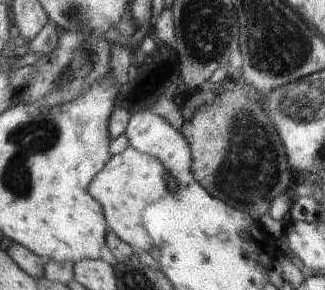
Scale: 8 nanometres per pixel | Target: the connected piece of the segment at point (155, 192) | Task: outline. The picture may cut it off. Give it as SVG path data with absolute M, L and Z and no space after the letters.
M129 146L121 153L110 157L105 169L101 169L101 173L91 181L89 193L91 197L95 197L95 201L101 203L109 230L114 231L118 238L131 247L149 251L153 241L143 227L142 211L149 204L158 202L168 195L165 181L168 175L162 161Z

